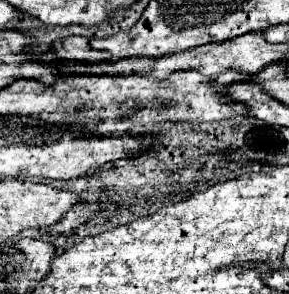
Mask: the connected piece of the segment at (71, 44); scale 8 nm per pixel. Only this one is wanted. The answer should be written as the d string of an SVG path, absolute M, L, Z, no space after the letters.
M68 36L52 46L52 52L66 62L84 62L84 64L96 64L96 62L110 62L112 56L108 52L98 52L90 48L88 38L82 36Z

